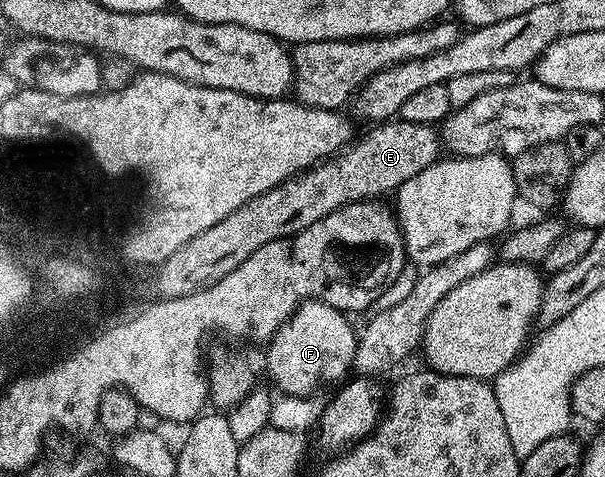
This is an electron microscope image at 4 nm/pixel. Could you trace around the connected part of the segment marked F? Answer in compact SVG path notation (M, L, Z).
M309 300L301 302L300 307L282 323L279 332L267 343L264 356L268 365L267 377L272 377L281 395L306 398L331 382L340 384L349 377L356 360L358 330L348 323L348 318L343 310L319 300Z

